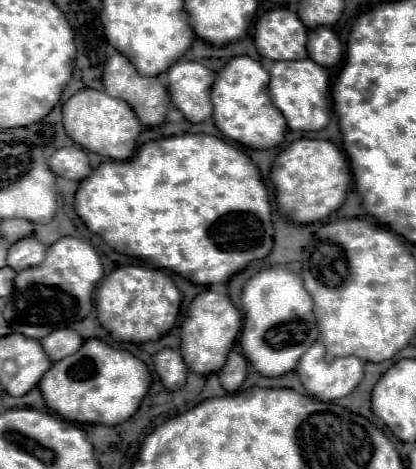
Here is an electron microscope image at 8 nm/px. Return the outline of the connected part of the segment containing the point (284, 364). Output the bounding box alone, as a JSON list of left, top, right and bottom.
[240,267,318,377]

